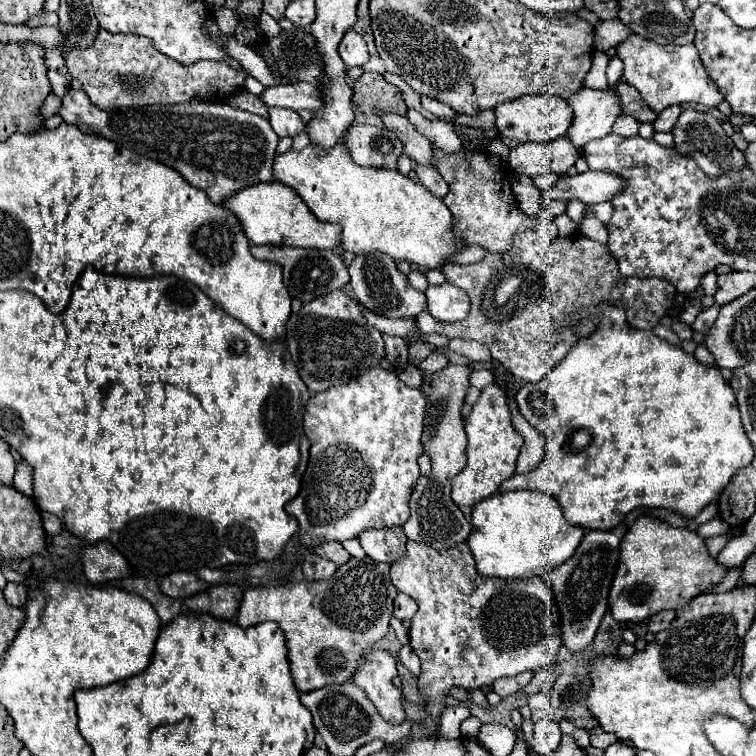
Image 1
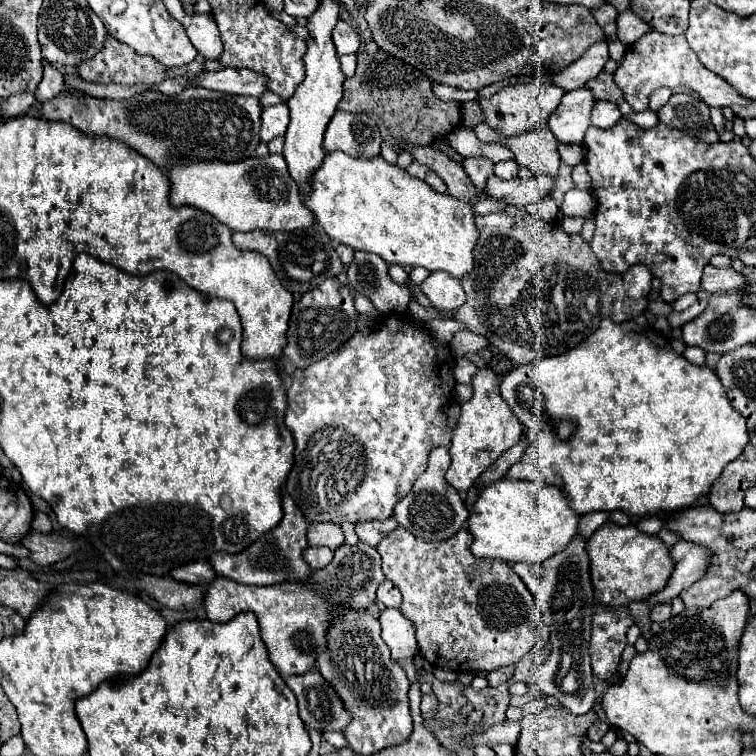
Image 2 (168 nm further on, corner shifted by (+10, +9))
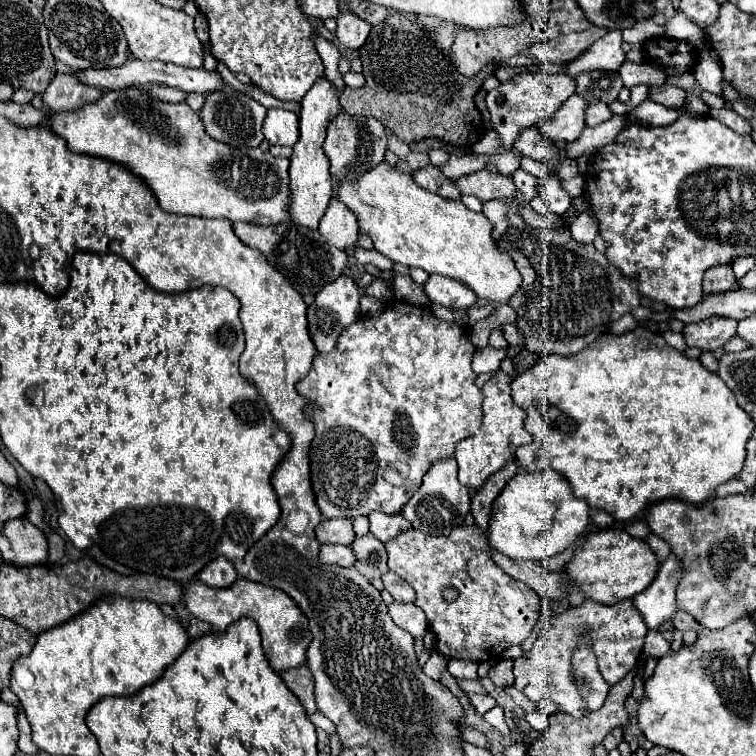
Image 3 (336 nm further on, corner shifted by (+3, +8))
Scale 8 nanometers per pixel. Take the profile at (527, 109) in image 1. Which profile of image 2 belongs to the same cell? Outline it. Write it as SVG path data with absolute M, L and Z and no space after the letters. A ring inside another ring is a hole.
M533 78L528 84L514 84L498 90L490 98L480 100L480 108L484 112L484 122L502 134L502 138L512 138L516 134L534 130L538 126L548 124L550 114L556 110L556 106L562 100L564 90L553 82L544 82L540 78Z

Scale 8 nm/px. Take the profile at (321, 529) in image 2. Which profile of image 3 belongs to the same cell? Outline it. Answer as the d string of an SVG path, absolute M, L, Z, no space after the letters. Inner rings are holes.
M331 519L321 521L315 529L319 543L337 543L337 545L351 545L355 539L351 519Z

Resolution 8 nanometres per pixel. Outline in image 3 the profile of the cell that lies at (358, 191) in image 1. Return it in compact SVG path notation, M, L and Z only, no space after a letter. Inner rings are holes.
M385 161L355 179L343 179L335 189L333 197L341 201L357 217L359 233L371 237L373 247L381 255L389 257L393 263L401 263L407 267L421 267L429 275L451 277L455 281L461 281L469 289L473 289L477 297L499 301L499 303L507 303L509 297L515 295L517 289L521 287L521 275L517 273L511 257L495 247L491 239L493 225L487 221L483 213L473 213L461 201L445 199L431 191L421 189L409 173L403 175Z

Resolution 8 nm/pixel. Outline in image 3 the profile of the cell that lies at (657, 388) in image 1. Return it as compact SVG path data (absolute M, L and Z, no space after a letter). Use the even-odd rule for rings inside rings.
M637 327L637 329L627 331L623 335L605 333L605 335L597 337L593 345L585 347L581 353L577 353L573 357L545 355L529 371L525 371L513 379L511 395L513 395L513 401L527 413L525 429L533 435L533 441L525 447L519 447L515 453L519 465L527 473L539 473L541 469L547 469L547 467L557 469L557 473L561 473L569 481L575 497L587 501L587 505L591 509L599 509L599 511L613 515L617 521L637 519L653 503L663 501L663 499L681 499L685 503L703 503L703 501L711 499L715 489L721 483L725 483L727 479L735 477L741 471L743 461L745 461L745 445L755 431L753 419L735 403L731 389L721 381L721 377L717 373L707 371L699 363L699 359L685 357L683 353L679 353L677 349L667 345L659 333L653 333L647 327Z

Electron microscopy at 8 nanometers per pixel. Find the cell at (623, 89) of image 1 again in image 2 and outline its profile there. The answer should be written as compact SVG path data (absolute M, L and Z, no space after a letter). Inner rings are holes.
M600 72L596 78L592 78L590 82L586 82L586 88L592 90L594 100L606 100L606 102L622 102L622 90L618 90L612 74L608 72Z

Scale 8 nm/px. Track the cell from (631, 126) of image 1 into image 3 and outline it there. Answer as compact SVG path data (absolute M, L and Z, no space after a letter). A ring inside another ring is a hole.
M605 103L589 105L585 113L587 113L585 123L587 123L589 127L595 127L595 125L599 125L599 123L605 123L605 121L609 121L609 119L613 117L613 111L611 111L609 105L605 105Z

